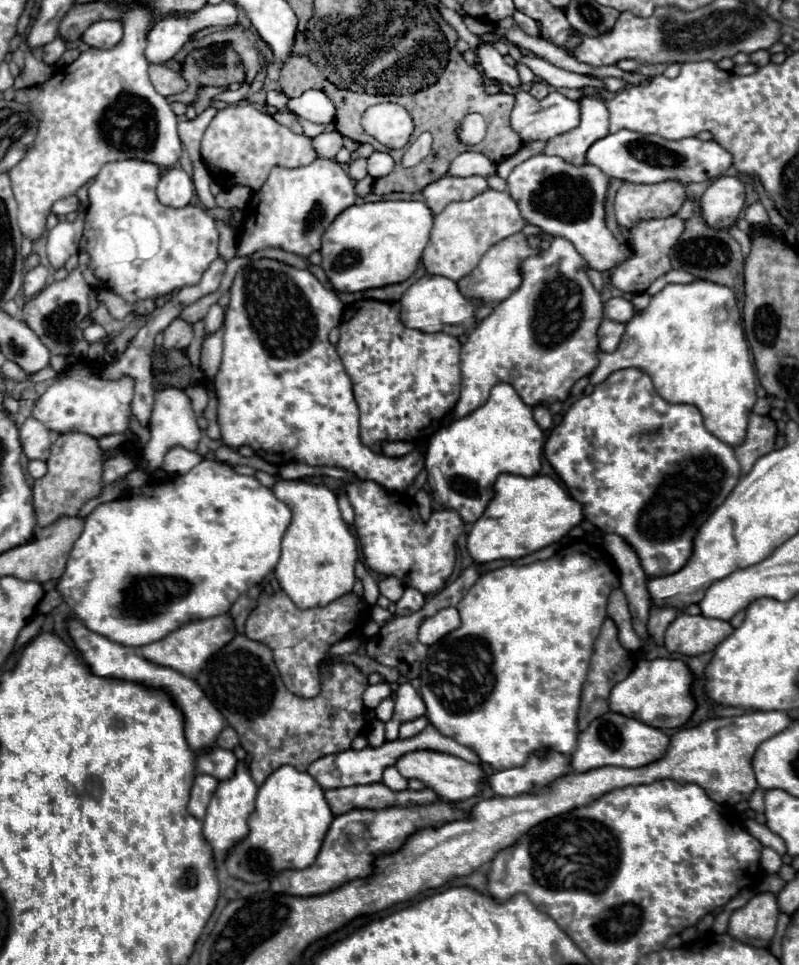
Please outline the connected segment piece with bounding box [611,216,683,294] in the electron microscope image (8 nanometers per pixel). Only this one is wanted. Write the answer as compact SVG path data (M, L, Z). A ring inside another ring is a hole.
M669 216L669 218L649 218L649 220L641 220L637 222L631 230L629 230L629 250L631 256L627 260L623 260L623 264L619 264L611 276L611 284L623 292L631 292L631 294L643 294L647 292L649 284L653 280L657 280L659 276L667 274L671 270L669 264L669 250L671 246L677 242L677 238L683 232L683 220L679 220L677 216Z

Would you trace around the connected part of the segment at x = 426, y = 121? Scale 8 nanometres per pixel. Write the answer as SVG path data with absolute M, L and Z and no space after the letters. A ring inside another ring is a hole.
M451 52L449 56L449 70L445 70L445 74L441 74L441 78L437 80L437 84L413 94L413 96L399 96L399 104L405 106L409 110L409 114L413 116L415 122L415 136L419 136L421 132L431 132L435 142L433 142L433 154L429 154L423 162L419 162L415 166L415 170L407 170L401 166L401 156L403 152L391 152L391 156L395 158L395 168L389 176L375 180L373 184L373 192L375 194L389 194L389 192L407 192L407 194L415 194L421 192L425 186L437 182L439 178L447 176L449 170L449 162L453 162L453 158L457 158L457 154L463 154L467 150L473 152L481 152L481 154L515 154L521 146L523 140L509 128L509 112L513 108L515 98L511 94L495 94L489 96L483 88L483 78L481 72L467 64L461 56L461 52ZM469 112L479 112L485 122L487 122L487 136L479 142L479 146L467 146L461 144L459 140L459 124L463 120L463 116L467 116Z

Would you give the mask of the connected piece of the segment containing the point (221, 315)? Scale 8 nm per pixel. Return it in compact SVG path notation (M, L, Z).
M215 304L215 306L209 310L209 314L205 316L205 336L215 334L215 332L221 328L223 320L225 320L225 310L223 310L219 304Z

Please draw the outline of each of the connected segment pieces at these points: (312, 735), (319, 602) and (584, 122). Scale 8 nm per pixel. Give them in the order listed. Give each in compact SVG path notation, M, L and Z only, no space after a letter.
M237 634L223 650L219 650L215 656L209 658L209 662L197 674L195 680L201 686L201 690L207 694L207 698L225 716L227 724L237 730L241 746L249 754L249 772L257 786L261 786L269 778L269 774L273 774L277 768L285 764L305 772L309 764L315 762L317 758L349 750L349 744L355 740L355 736L367 732L369 728L365 720L367 708L363 704L363 692L369 686L367 676L355 664L349 662L333 662L333 666L323 664L319 696L301 698L291 694L283 686L283 680L273 660L273 650L263 642L255 642L245 634Z
M279 478L273 486L273 494L289 504L293 520L281 542L281 558L275 566L275 576L283 592L295 602L297 608L317 608L335 602L349 594L355 584L355 562L357 562L357 540L349 532L349 526L341 518L337 496L323 484L315 486L301 480Z
M581 98L581 124L565 134L559 134L547 142L545 154L565 158L565 162L573 162L573 166L585 164L585 154L597 138L605 138L609 134L607 122L609 112L603 100Z

